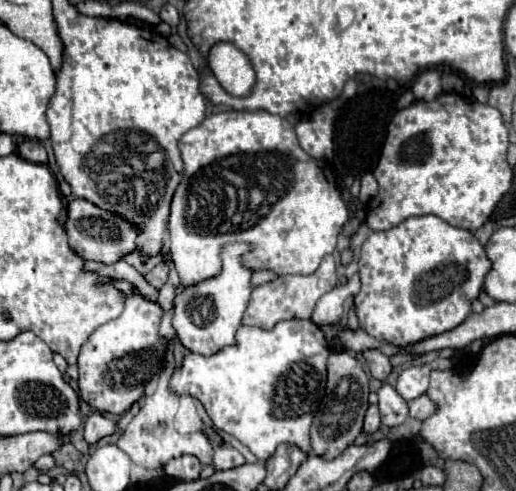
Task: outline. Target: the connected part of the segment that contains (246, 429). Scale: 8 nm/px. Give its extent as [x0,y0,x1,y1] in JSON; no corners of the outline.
[172,319,330,459]

